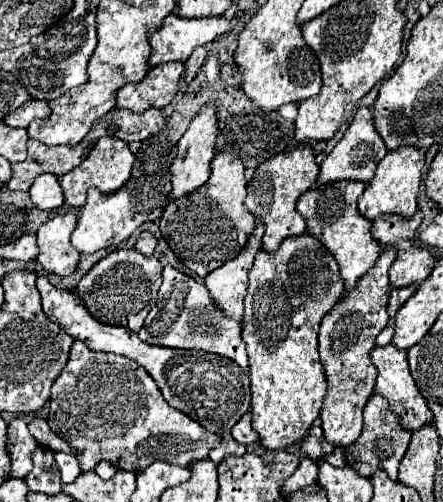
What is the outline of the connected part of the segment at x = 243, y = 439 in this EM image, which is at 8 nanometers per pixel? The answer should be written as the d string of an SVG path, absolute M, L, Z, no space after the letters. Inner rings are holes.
M244 413L244 417L240 417L240 421L232 427L232 437L242 443L242 445L250 445L250 443L256 443L258 441L258 433L252 429L250 425L252 421L252 415L250 413Z

